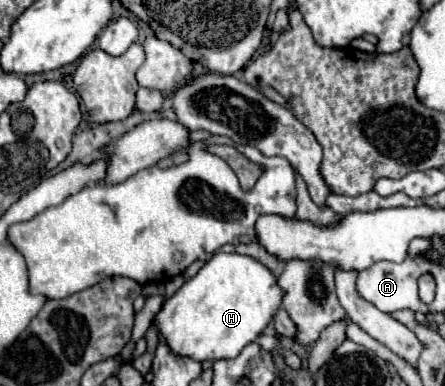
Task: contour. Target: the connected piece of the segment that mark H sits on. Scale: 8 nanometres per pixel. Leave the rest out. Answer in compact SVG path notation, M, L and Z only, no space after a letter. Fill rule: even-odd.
M214 254L200 272L188 280L162 310L154 316L160 340L166 340L174 352L194 356L194 360L234 358L246 344L256 340L274 318L284 298L276 276L256 258L242 254Z

